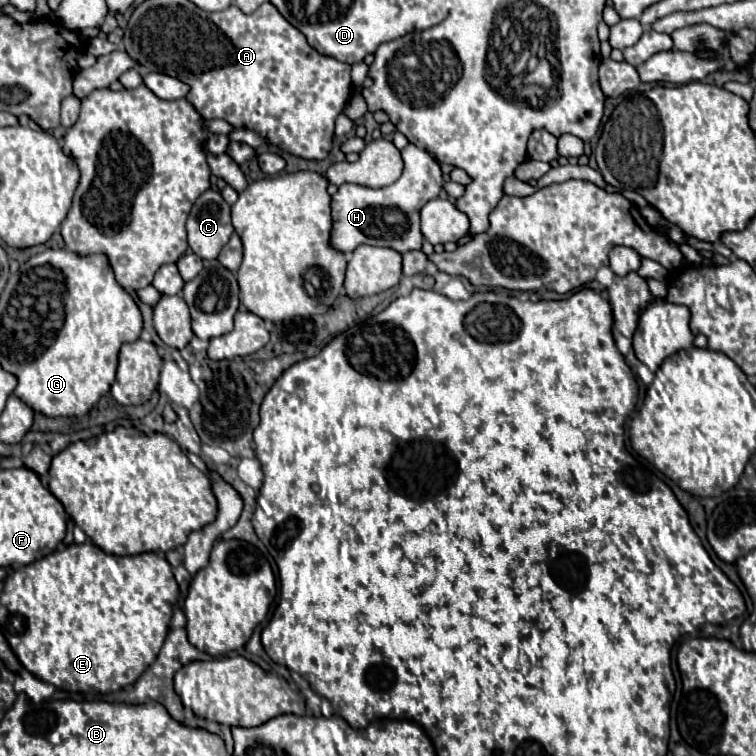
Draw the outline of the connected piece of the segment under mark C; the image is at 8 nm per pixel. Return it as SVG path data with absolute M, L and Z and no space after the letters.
M206 190L194 202L188 216L188 244L204 260L214 260L234 232L230 222L230 204L216 190Z

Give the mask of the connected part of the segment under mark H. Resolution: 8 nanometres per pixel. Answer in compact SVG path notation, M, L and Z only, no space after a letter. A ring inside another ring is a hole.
M408 144L402 148L404 172L402 176L384 188L368 188L356 184L342 184L332 196L332 248L348 254L360 244L386 246L400 254L408 250L420 250L424 236L420 232L420 208L442 192L440 164L422 148Z

